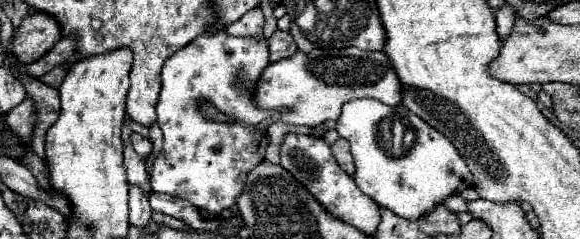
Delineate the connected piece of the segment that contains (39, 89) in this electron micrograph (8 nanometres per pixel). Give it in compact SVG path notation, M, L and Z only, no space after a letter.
M21 76L21 84L27 90L27 96L31 96L37 104L37 124L33 130L31 150L37 152L41 158L45 158L45 132L51 128L51 124L57 120L59 112L59 92L37 78Z

